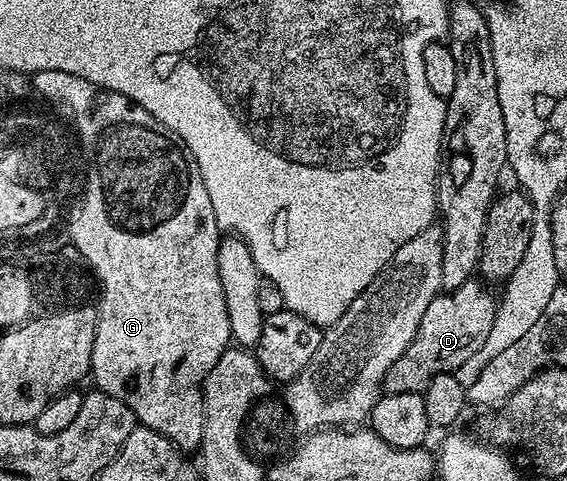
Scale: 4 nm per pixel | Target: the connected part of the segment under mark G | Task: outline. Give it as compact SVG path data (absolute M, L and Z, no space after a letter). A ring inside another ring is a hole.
M60 69L33 72L32 87L42 87L46 95L54 95L54 99L70 99L70 103L74 103L74 115L78 115L78 127L82 127L82 139L86 139L86 151L90 151L90 199L86 199L86 207L82 207L78 223L74 223L74 244L78 251L86 251L86 255L90 255L90 261L93 261L94 268L98 271L98 324L90 362L93 386L109 395L117 395L120 401L128 405L128 409L132 409L135 420L141 426L168 437L168 441L172 441L179 452L197 452L204 437L202 383L208 377L212 365L220 361L220 357L232 343L228 329L228 309L224 309L224 289L220 289L220 273L216 265L220 228L216 213L212 213L208 189L204 189L204 177L200 177L200 169L182 140L171 133L159 119L152 117L148 109L136 105L136 101L124 97L119 91L103 91L84 77L76 77L76 73L64 73Z

